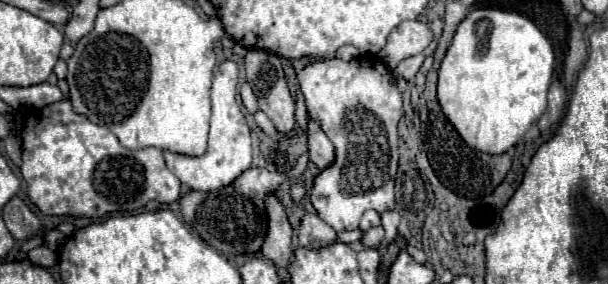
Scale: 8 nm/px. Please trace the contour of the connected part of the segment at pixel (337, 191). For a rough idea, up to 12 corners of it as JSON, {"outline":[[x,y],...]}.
{"outline":[[378,57],[298,71],[336,161],[312,205],[336,231],[394,205],[402,95]]}

